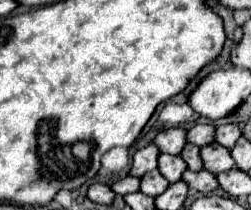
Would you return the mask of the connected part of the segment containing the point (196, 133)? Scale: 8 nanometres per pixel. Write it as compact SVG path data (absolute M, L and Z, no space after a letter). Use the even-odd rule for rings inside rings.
M192 125L188 129L188 141L196 143L198 147L210 145L216 137L216 125Z

